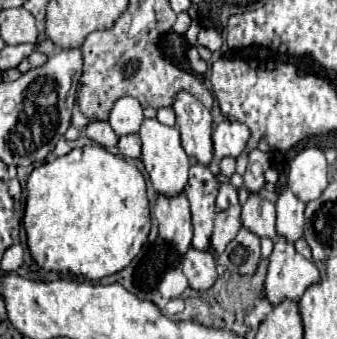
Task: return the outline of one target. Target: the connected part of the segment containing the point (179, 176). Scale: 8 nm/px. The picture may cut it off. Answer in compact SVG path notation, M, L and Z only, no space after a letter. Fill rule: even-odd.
M157 118L145 120L141 126L141 142L143 142L143 164L149 172L149 180L157 194L163 194L167 198L179 196L187 184L187 172L189 172L189 156L185 154L179 138L179 130L175 126L165 126Z

